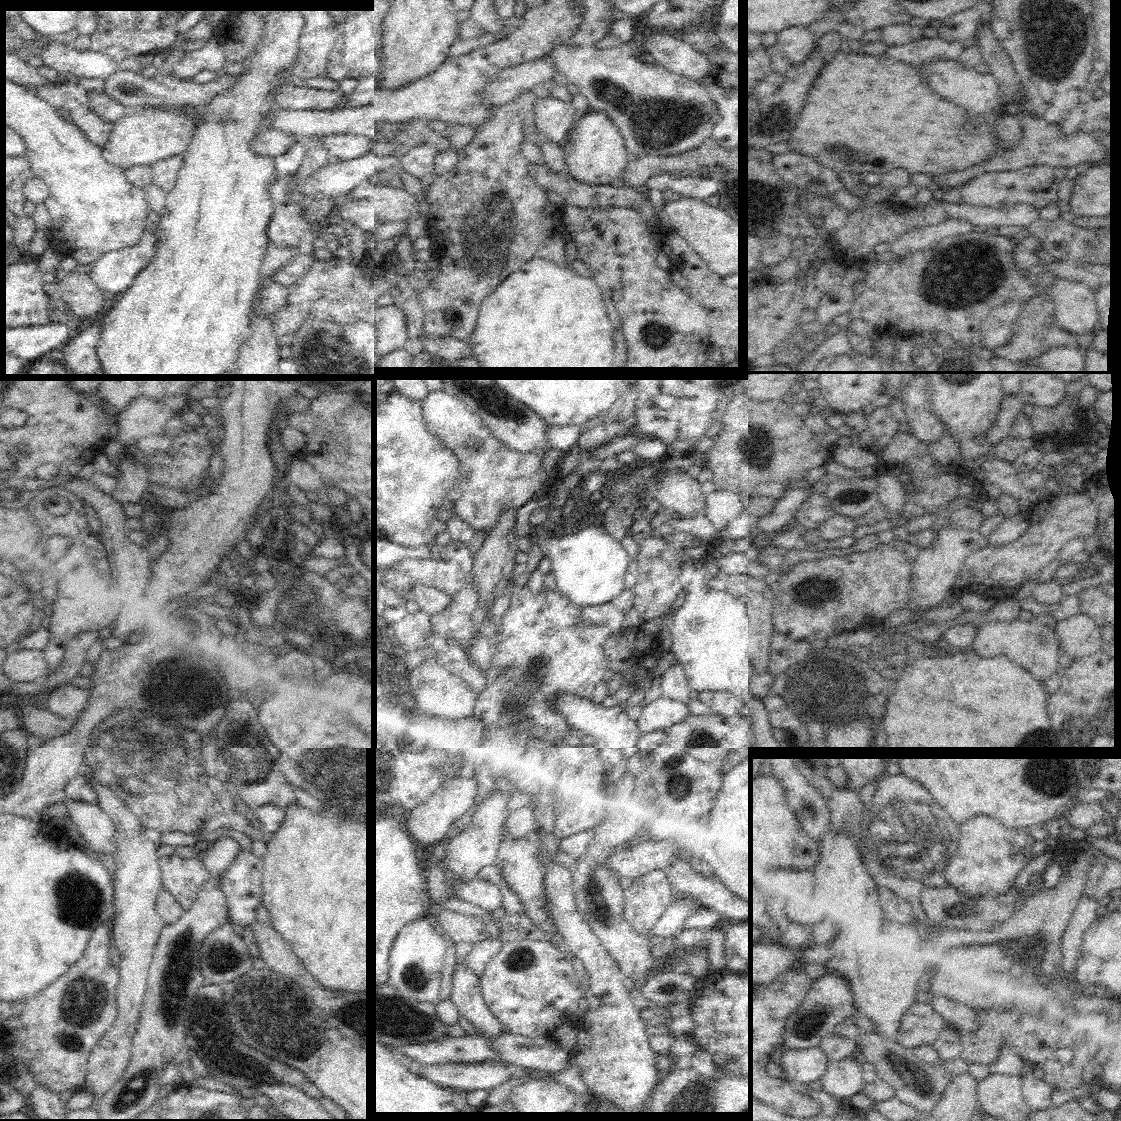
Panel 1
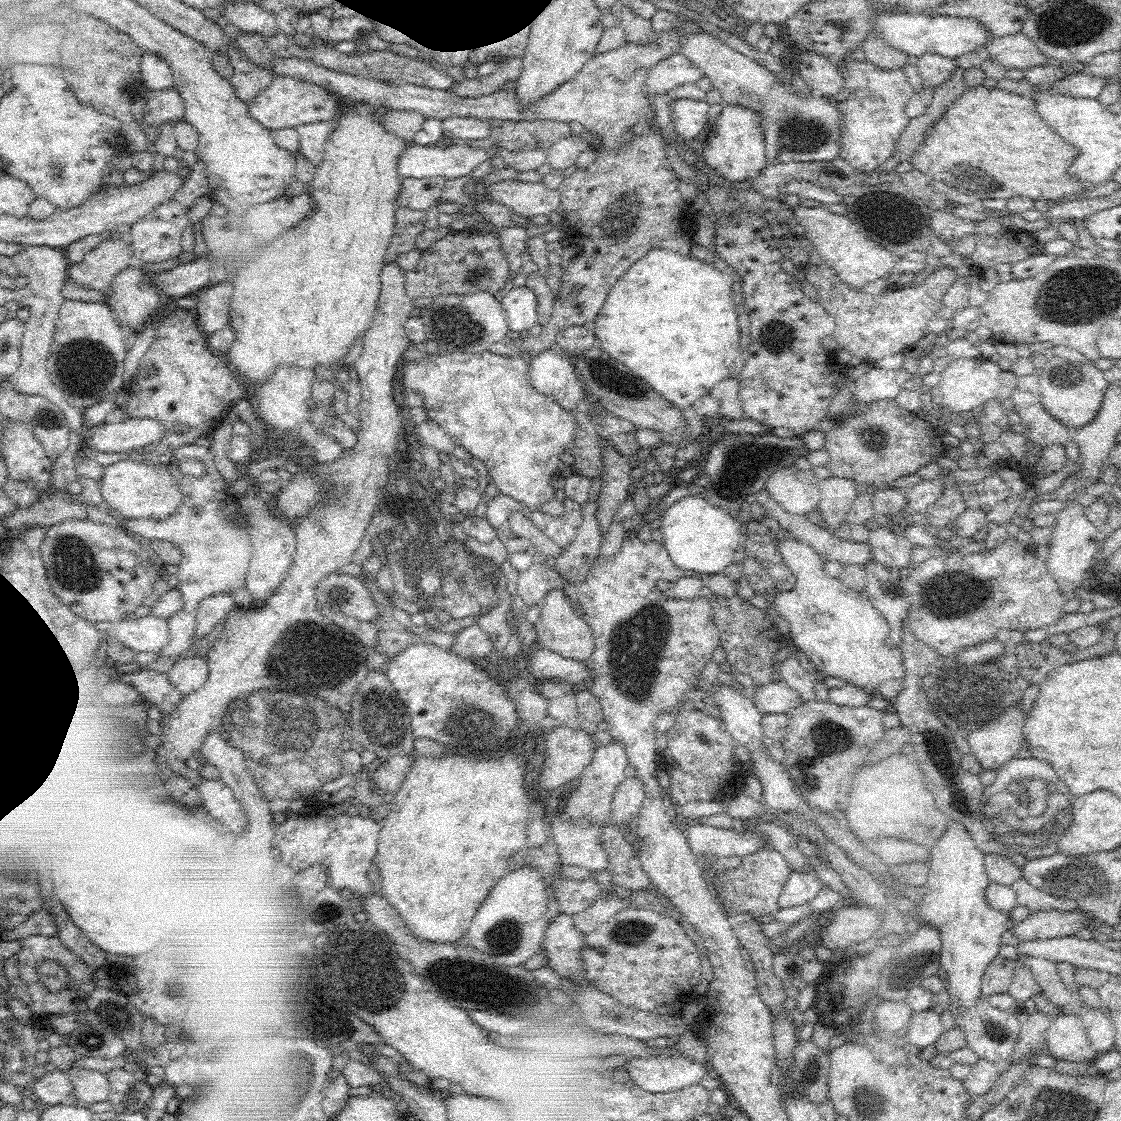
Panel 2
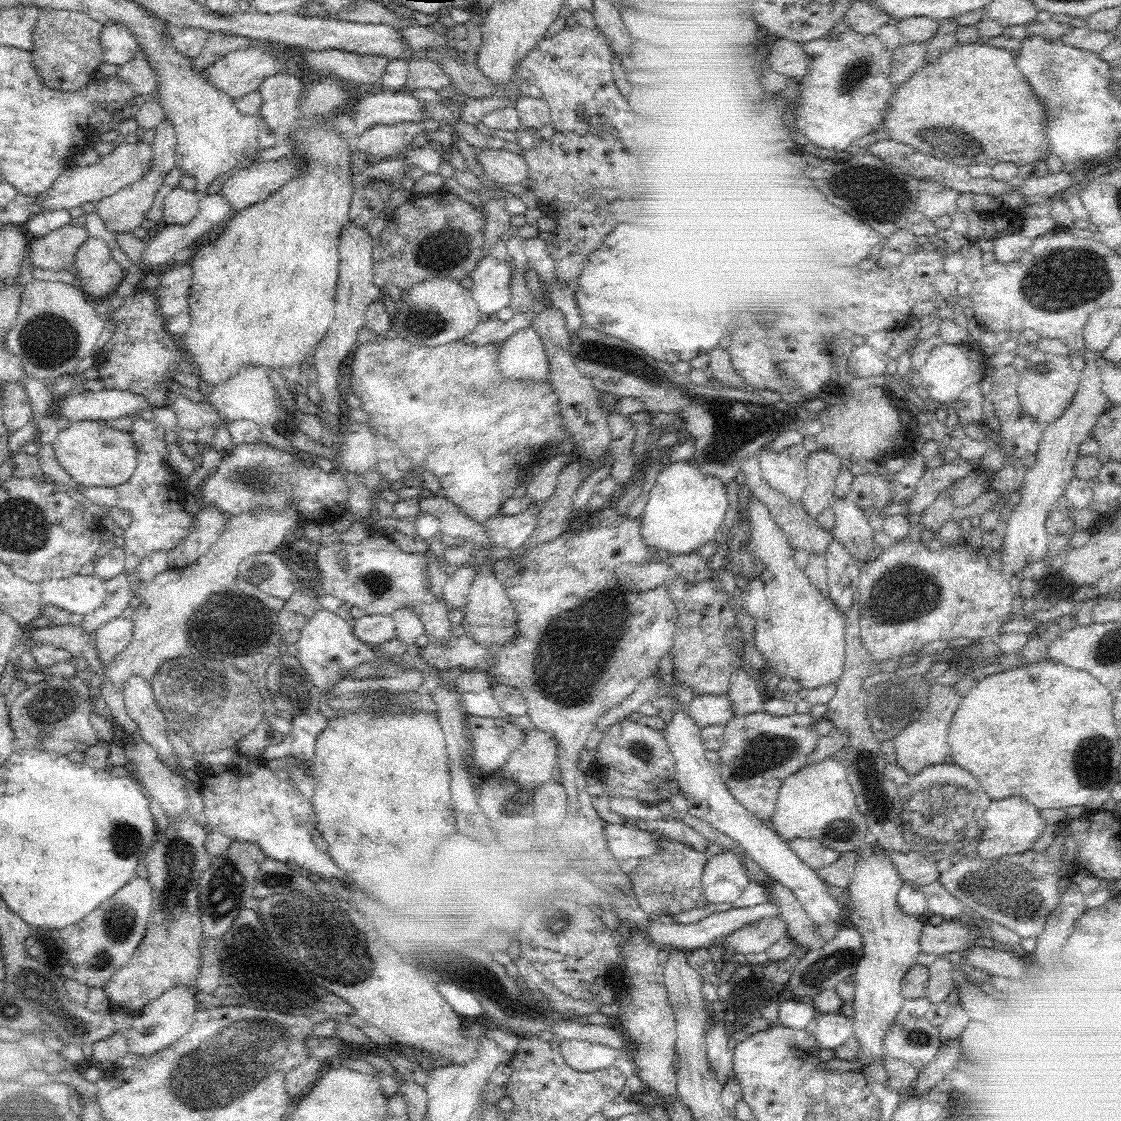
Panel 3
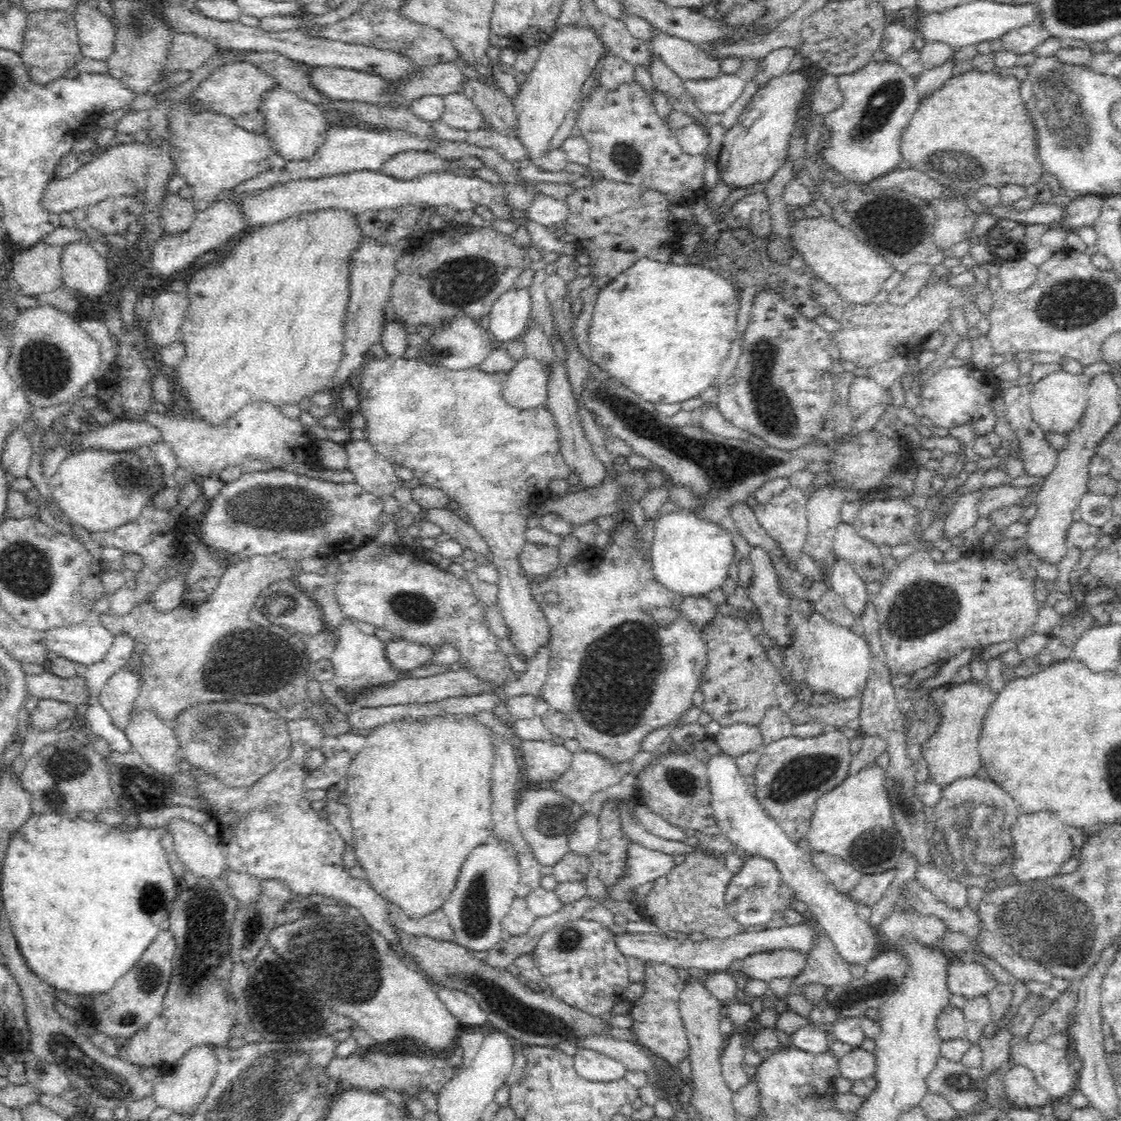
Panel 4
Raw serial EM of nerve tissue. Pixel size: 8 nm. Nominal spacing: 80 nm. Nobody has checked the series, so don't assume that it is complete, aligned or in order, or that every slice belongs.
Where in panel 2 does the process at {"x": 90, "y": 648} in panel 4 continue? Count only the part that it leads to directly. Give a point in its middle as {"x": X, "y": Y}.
{"x": 148, "y": 635}

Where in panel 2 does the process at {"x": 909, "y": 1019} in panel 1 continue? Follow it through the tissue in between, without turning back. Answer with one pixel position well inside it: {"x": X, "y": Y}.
{"x": 998, "y": 977}

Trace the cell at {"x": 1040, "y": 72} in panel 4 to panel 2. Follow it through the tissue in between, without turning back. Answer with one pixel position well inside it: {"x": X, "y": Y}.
{"x": 1107, "y": 140}

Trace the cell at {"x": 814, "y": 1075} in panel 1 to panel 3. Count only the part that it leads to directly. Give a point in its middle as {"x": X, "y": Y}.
{"x": 797, "y": 1014}

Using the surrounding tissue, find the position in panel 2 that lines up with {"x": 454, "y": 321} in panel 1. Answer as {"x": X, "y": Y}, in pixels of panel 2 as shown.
{"x": 579, "y": 306}

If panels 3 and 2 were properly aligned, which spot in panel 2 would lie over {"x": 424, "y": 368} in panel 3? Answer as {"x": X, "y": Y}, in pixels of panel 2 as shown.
{"x": 463, "y": 371}

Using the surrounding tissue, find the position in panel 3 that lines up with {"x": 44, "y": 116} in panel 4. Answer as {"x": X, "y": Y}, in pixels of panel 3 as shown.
{"x": 62, "y": 116}

